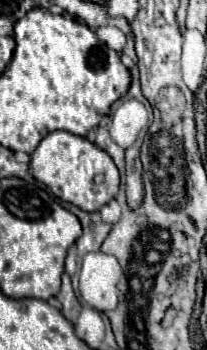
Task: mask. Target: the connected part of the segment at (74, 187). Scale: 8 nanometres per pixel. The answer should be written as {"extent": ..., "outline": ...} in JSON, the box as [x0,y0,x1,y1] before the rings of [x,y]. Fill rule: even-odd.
{"extent":[29,131,119,211],"outline":[[[69,131],[49,133],[31,153],[29,169],[31,175],[45,183],[61,201],[73,203],[83,211],[99,211],[119,191],[119,169],[113,165],[113,159],[87,137]]]}

